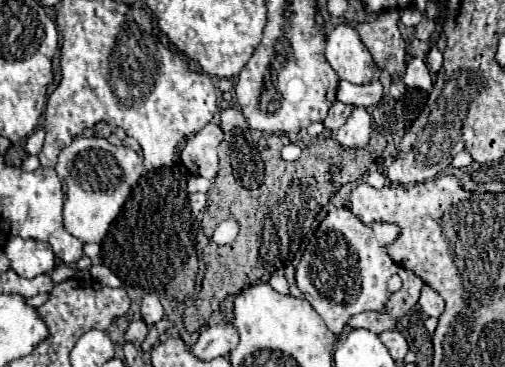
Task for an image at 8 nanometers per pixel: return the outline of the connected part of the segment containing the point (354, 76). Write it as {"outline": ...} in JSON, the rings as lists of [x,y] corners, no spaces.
{"outline":[[[339,23],[329,33],[325,57],[339,79],[355,85],[367,85],[375,73],[375,63],[369,49],[363,45],[359,33],[347,23]]]}

